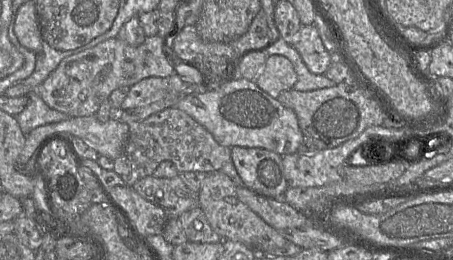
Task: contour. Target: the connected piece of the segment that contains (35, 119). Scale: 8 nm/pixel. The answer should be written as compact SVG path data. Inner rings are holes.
M29 93L29 101L25 109L16 116L17 122L25 135L39 126L57 123L70 119L65 113L49 107L36 93Z

